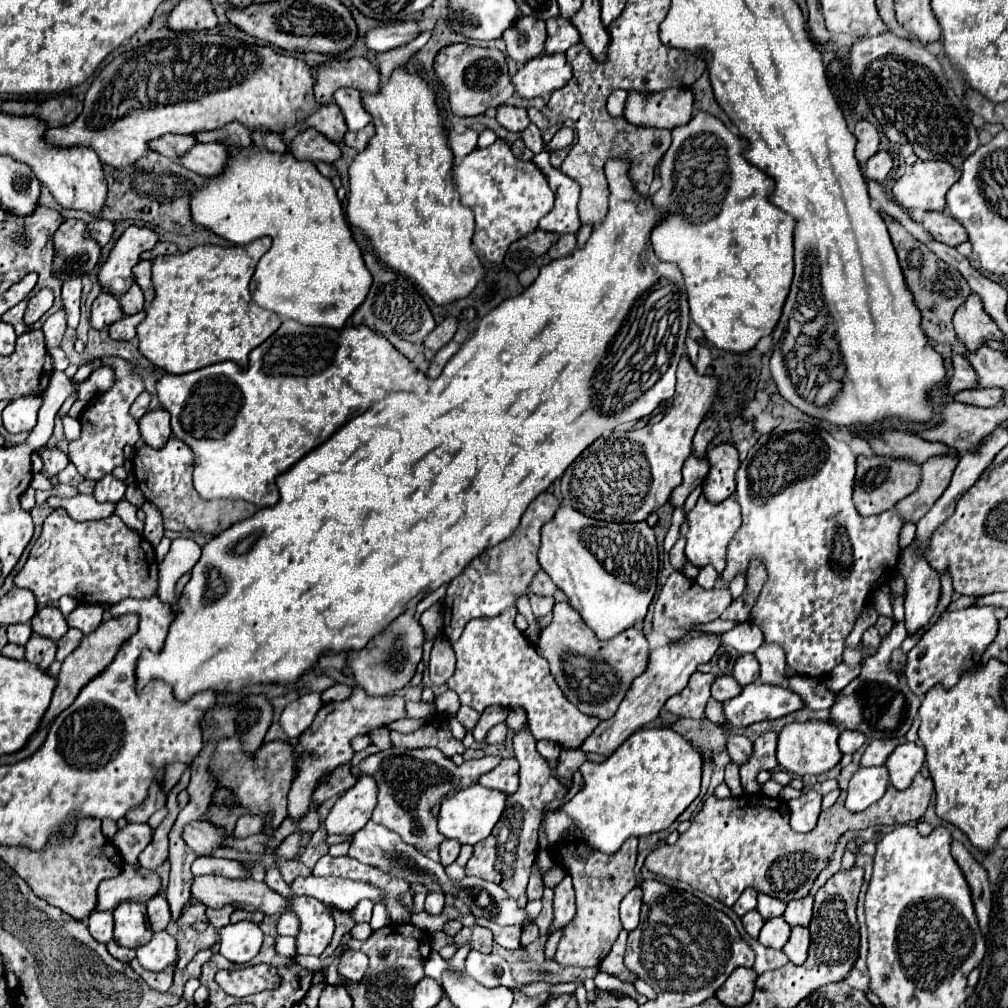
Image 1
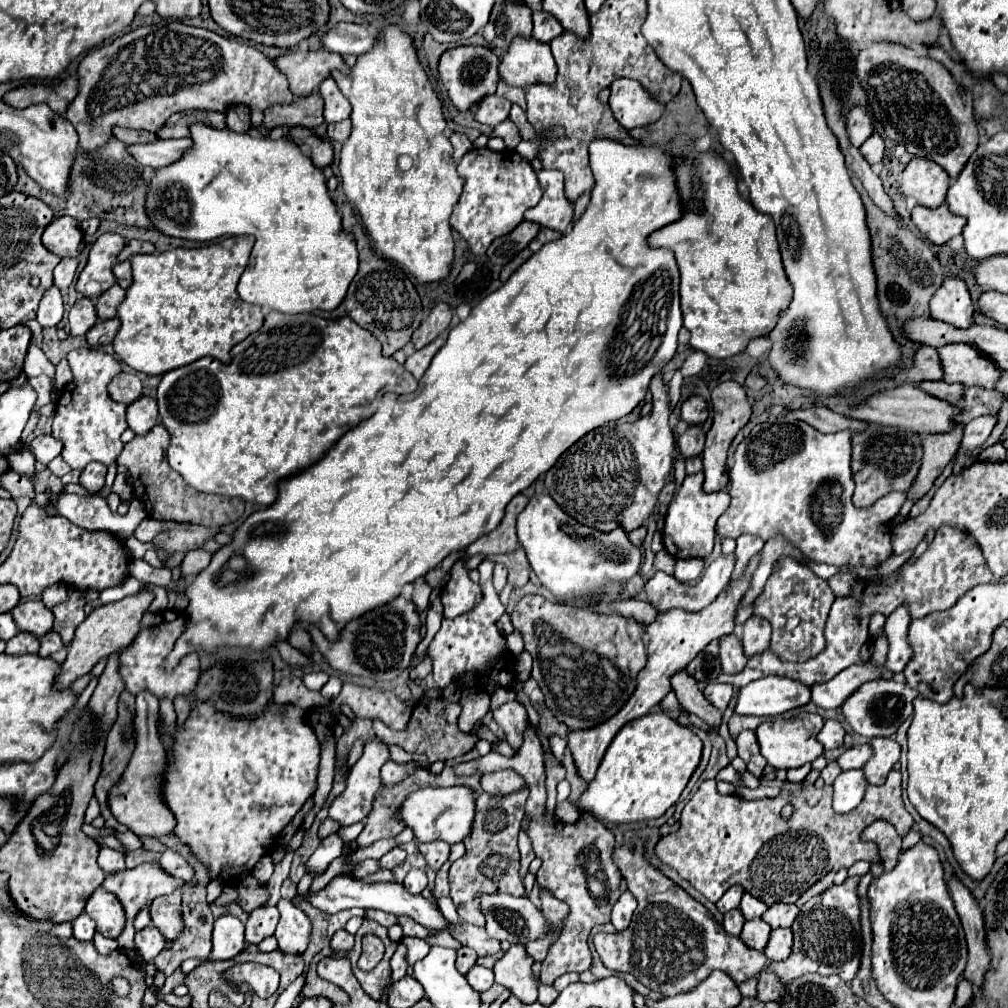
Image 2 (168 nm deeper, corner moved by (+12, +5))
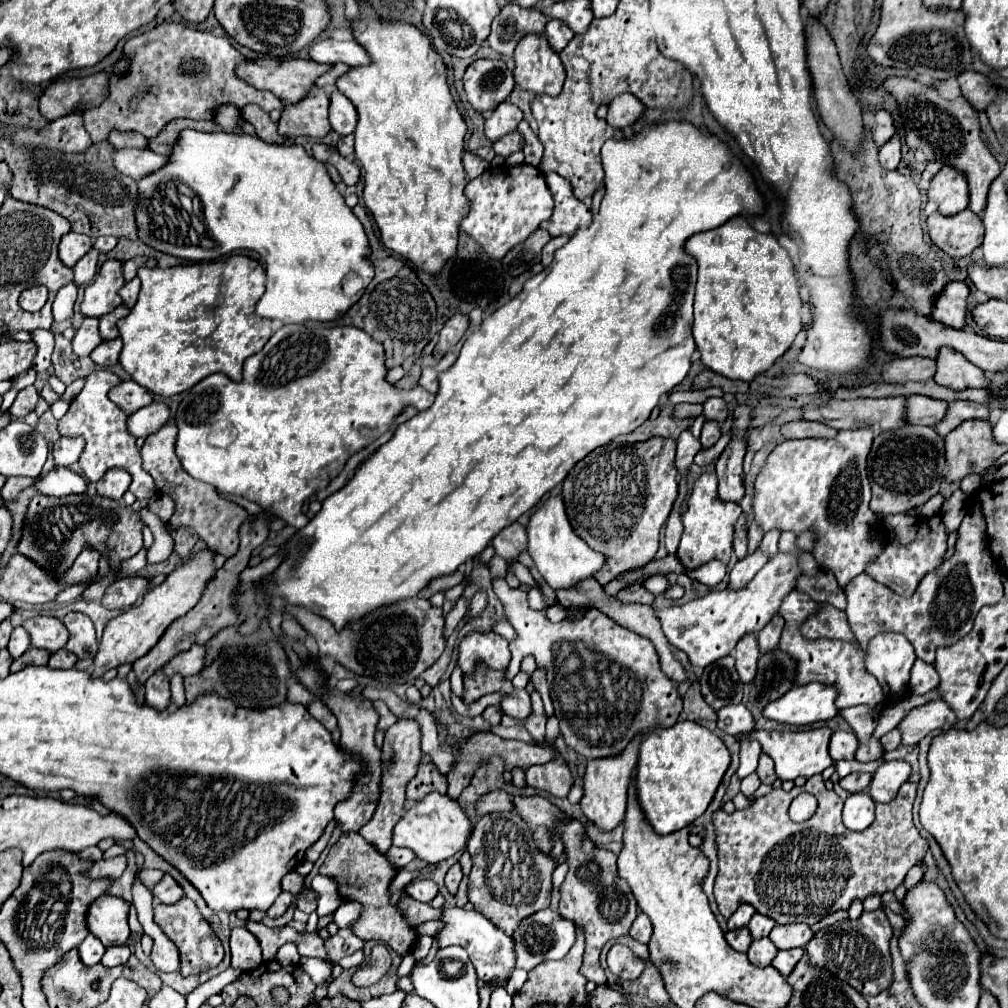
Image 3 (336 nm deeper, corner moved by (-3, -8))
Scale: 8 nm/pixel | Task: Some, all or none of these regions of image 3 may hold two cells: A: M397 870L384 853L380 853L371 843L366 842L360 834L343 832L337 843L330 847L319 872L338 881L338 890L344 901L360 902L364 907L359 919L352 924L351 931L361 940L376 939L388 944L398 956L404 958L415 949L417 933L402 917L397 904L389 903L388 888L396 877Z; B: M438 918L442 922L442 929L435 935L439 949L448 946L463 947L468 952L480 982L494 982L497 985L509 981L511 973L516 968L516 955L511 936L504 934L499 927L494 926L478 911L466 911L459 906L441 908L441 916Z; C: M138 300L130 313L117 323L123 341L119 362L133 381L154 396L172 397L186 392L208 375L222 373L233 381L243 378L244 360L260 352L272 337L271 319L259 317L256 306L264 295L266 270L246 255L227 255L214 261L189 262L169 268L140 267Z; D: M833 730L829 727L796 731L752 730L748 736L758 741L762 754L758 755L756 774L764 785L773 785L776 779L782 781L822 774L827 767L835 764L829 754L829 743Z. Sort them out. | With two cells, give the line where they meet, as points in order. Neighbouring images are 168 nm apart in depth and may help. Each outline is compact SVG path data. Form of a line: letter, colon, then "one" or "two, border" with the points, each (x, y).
A: one
B: one
C: one
D: two, border (763, 753), (765, 752), (772, 759), (777, 777)

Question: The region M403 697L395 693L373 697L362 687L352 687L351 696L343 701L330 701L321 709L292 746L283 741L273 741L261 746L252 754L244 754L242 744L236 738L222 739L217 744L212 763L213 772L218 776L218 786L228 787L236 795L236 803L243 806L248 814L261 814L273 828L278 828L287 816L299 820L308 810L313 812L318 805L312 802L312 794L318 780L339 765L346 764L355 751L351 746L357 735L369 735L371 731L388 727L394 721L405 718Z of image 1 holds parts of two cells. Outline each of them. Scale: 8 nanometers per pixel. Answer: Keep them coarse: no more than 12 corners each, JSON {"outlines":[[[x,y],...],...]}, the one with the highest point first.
{"outlines":[[[403,697],[323,704],[293,741],[288,816],[317,810],[318,780],[351,762],[354,737],[405,718]],[[236,738],[212,763],[248,814],[288,816],[296,751],[283,741],[244,754]]]}

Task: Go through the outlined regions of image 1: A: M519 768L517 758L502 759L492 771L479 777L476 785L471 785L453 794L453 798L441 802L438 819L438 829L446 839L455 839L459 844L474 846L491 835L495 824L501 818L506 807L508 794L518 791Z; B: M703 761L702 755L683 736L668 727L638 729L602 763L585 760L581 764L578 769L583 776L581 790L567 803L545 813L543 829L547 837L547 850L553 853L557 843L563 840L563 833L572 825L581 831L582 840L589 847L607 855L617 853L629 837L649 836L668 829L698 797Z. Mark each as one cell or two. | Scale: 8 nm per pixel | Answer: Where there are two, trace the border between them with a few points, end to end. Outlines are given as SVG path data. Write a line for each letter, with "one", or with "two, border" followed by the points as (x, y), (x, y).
A: two, border (478, 784), (502, 790), (507, 794)
B: one

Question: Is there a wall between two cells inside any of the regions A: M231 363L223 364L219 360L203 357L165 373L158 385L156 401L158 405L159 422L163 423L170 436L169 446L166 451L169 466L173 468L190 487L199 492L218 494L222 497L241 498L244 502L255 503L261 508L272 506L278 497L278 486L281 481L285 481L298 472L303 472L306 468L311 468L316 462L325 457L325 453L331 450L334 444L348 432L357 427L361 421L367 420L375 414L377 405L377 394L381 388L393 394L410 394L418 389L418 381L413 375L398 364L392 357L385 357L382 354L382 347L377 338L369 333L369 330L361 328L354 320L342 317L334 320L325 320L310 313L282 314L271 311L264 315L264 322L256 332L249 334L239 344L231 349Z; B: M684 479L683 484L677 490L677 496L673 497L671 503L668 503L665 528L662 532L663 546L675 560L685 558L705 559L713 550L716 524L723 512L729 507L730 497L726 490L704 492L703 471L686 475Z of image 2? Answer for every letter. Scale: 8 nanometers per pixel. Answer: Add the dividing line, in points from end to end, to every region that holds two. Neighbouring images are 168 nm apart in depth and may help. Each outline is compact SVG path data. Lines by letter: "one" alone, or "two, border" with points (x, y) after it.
A: one
B: one

